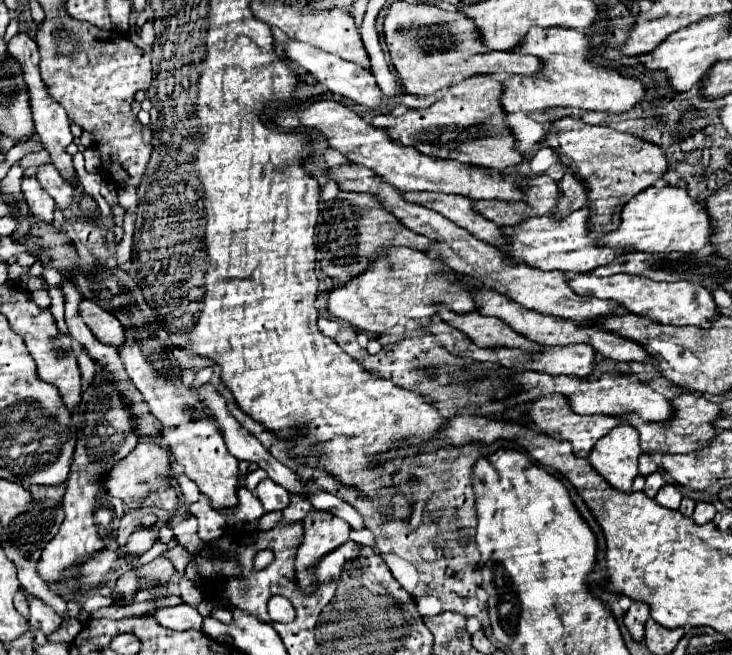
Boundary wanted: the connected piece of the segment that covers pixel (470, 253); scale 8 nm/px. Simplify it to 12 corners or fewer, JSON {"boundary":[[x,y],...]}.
{"boundary":[[356,164],[328,172],[370,192],[446,266],[540,314],[588,322],[620,304],[578,296],[566,274],[506,260]]}

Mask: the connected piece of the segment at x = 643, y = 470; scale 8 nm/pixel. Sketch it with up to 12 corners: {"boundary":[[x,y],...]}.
{"boundary":[[648,454],[640,456],[640,474],[658,470],[658,462]]}

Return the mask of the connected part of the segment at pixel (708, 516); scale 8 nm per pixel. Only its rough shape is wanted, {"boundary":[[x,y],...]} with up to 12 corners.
{"boundary":[[696,502],[692,518],[706,524],[714,518],[716,508],[710,502]]}

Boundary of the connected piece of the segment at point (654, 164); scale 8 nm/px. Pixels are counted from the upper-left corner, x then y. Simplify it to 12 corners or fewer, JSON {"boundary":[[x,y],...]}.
{"boundary":[[580,118],[544,144],[588,186],[588,226],[620,226],[628,198],[668,170],[660,146]]}

